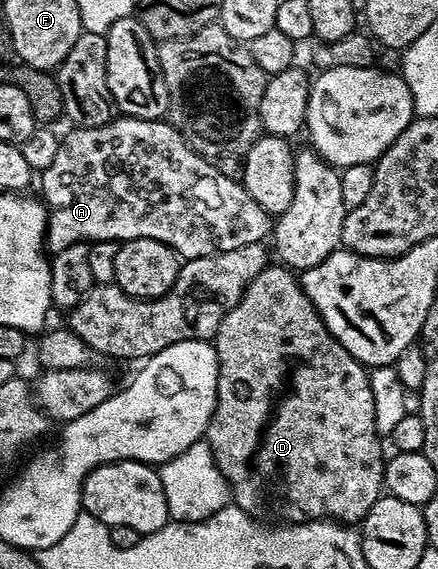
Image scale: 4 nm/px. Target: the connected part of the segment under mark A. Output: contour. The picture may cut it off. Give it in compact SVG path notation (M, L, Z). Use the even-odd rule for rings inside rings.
M124 114L108 120L103 126L91 126L90 128L70 127L69 133L60 137L57 149L53 152L53 157L49 160L49 165L45 168L45 173L40 173L39 184L41 180L41 192L43 203L47 209L47 223L45 226L45 246L50 253L62 252L67 250L67 246L84 244L86 242L96 242L98 240L115 240L124 242L134 240L135 238L155 238L155 242L163 242L175 250L182 261L203 258L204 256L213 256L216 252L226 252L227 250L239 250L239 246L251 246L260 244L270 235L271 217L268 212L261 209L247 194L244 184L233 180L225 172L220 172L216 168L216 163L210 162L206 157L199 155L179 133L173 129L172 124L164 119L144 120Z

